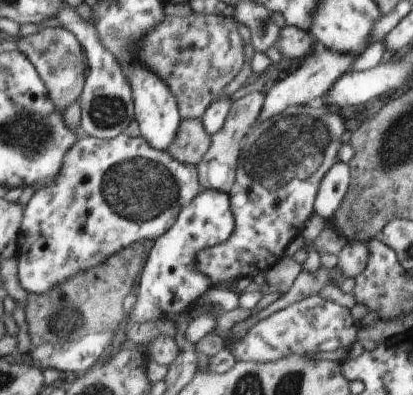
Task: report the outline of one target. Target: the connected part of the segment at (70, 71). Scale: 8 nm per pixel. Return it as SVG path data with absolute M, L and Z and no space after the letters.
M42 28L36 34L19 38L17 45L44 81L54 108L63 114L80 98L86 78L86 57L79 40L67 28Z

